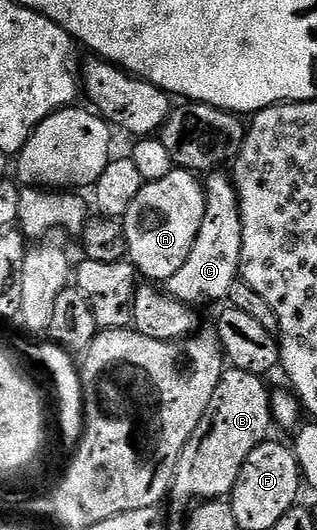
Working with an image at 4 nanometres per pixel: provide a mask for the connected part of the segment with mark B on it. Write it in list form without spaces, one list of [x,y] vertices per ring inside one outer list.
[[[232,368],[226,369],[221,376],[221,383],[215,388],[215,392],[211,396],[211,404],[207,404],[207,412],[203,416],[203,420],[199,424],[199,428],[195,428],[193,439],[183,448],[183,452],[177,457],[177,467],[173,473],[173,484],[171,487],[171,502],[177,506],[192,507],[194,504],[202,500],[221,500],[226,496],[232,495],[235,488],[235,480],[239,480],[239,472],[243,468],[243,464],[247,460],[247,456],[251,456],[251,452],[255,452],[255,448],[259,448],[259,444],[263,444],[270,437],[269,429],[274,429],[273,421],[273,395],[271,386],[268,386],[266,379],[260,374],[252,374],[251,372],[243,372]]]

